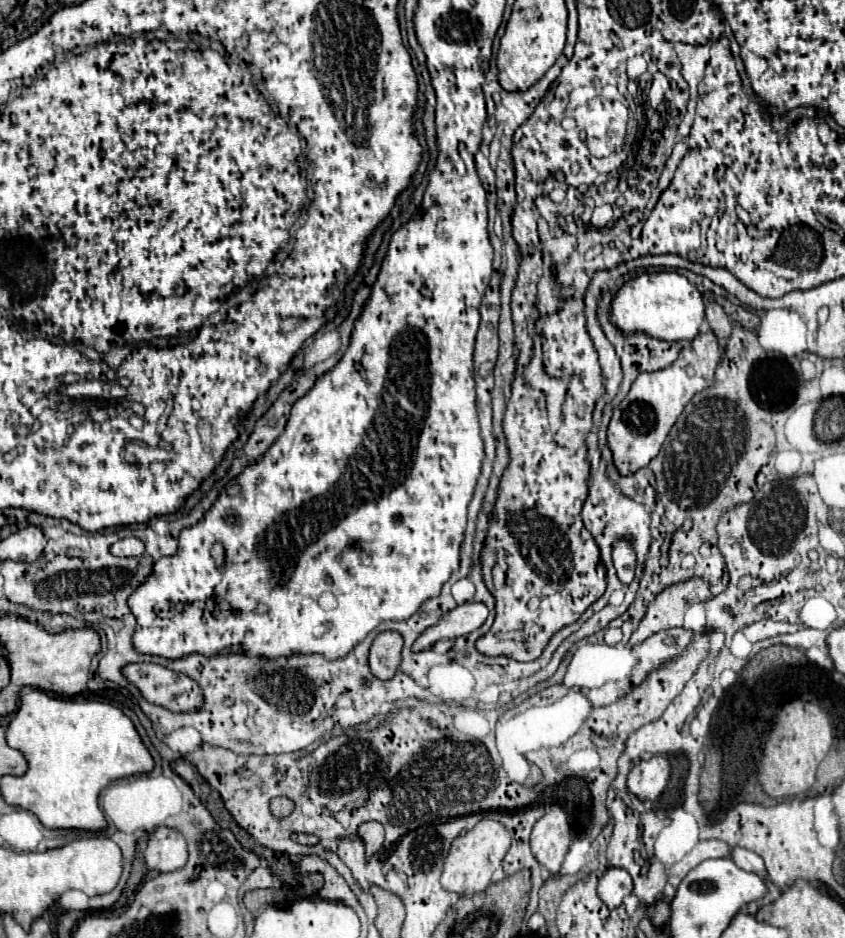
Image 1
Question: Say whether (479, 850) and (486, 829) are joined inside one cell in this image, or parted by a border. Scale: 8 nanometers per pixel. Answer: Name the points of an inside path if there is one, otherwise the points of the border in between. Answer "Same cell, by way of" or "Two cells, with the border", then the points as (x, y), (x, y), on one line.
Same cell, by way of (486, 843)

